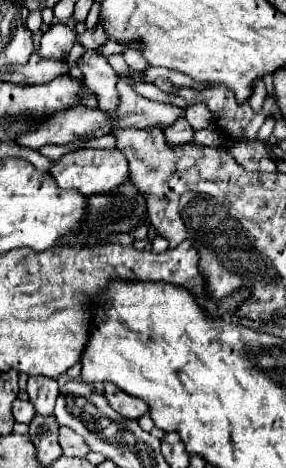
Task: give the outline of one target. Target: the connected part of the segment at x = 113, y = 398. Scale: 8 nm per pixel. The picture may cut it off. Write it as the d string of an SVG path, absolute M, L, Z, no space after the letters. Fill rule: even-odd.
M105 383L105 397L107 397L109 405L127 419L139 419L149 411L149 405L143 399L137 399L137 397L123 393L113 383Z

